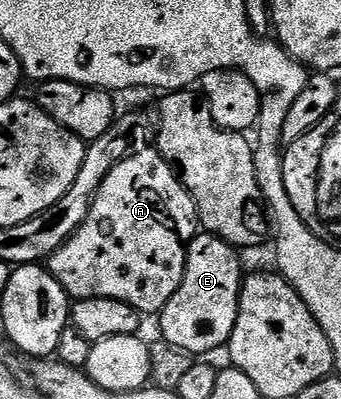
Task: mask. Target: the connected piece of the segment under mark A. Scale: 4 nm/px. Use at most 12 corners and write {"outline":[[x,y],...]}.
{"outline":[[154,147],[45,261],[72,301],[158,314],[199,211]]}

